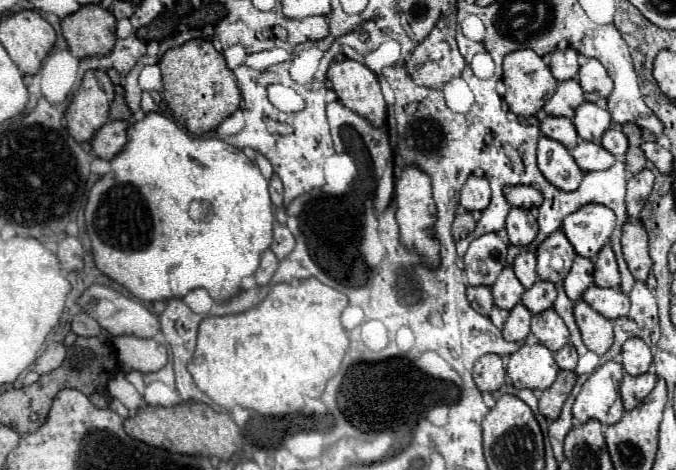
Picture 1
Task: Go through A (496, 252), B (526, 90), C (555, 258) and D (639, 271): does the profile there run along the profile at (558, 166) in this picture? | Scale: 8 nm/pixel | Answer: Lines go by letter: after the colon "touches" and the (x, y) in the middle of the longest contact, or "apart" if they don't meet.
A: apart
B: apart
C: apart
D: apart

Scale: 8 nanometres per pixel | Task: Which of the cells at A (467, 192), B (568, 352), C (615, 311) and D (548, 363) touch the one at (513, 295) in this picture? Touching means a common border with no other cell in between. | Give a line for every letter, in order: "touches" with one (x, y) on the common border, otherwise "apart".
A: apart
B: apart
C: apart
D: apart

